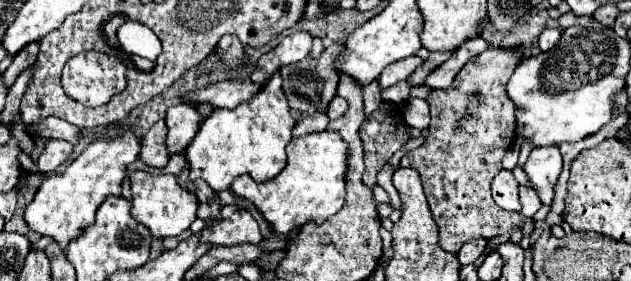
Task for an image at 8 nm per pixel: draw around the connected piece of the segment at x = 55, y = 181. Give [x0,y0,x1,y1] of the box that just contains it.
[23,130,141,250]

